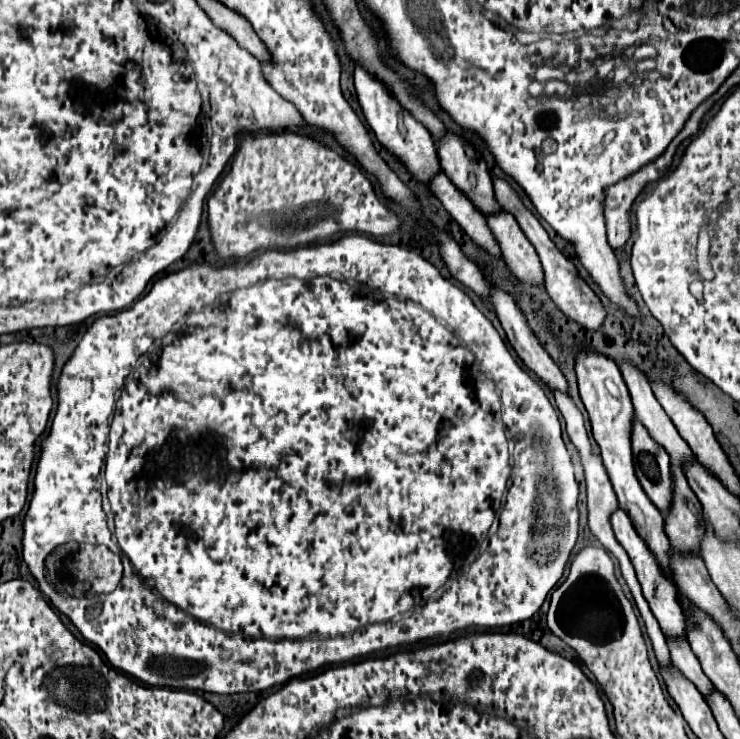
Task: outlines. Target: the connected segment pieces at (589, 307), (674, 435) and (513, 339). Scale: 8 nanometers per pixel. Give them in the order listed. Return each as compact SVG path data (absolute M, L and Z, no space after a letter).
M499 178L493 180L493 188L495 188L497 202L499 202L507 212L511 212L511 214L517 218L521 230L525 232L525 236L527 236L527 238L531 240L531 244L535 246L535 250L537 250L537 254L539 254L539 258L541 258L543 270L545 270L545 288L547 288L547 294L551 296L553 304L555 304L569 320L577 322L577 324L583 326L585 330L599 330L599 328L603 326L603 322L605 322L605 316L607 316L603 304L599 302L599 296L597 296L597 294L585 284L585 280L577 274L577 268L573 266L573 262L567 260L567 258L557 250L557 246L551 242L551 238L547 236L547 232L545 232L545 228L539 224L539 220L521 204L517 192L515 192L505 180L499 180Z
M621 364L619 368L629 388L637 420L647 428L647 432L651 432L651 438L667 450L671 464L679 464L683 468L683 460L691 460L693 452L657 402L647 378L631 364Z
M491 288L491 292L495 294L495 296L493 296L493 300L495 300L493 304L495 304L497 318L499 318L503 330L505 330L505 334L507 334L507 338L509 338L509 344L515 348L515 352L519 354L519 358L523 360L523 364L525 364L529 370L533 370L533 372L543 380L543 384L545 384L551 392L559 390L559 392L565 392L565 394L567 394L569 388L567 388L565 376L561 374L561 370L559 370L559 366L553 362L553 358L545 352L545 348L539 344L539 340L535 338L535 334L531 332L531 328L527 326L525 316L523 316L523 312L517 308L515 300L513 300L507 292L501 292L501 290L497 290L497 288Z

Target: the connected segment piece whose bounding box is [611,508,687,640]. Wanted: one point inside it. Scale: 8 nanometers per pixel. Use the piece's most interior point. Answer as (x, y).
(659, 591)

